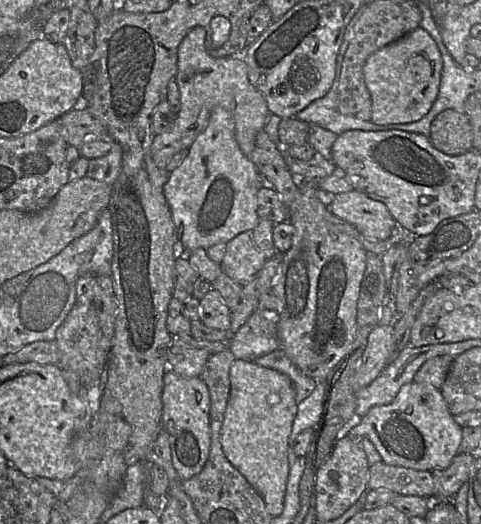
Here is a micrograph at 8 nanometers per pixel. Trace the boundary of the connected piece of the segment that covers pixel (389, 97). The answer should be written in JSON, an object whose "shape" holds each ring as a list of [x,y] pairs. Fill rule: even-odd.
{"shape":[[[421,27],[372,53],[363,66],[365,84],[371,97],[370,121],[385,125],[421,119],[437,97],[442,67],[436,43]]]}

